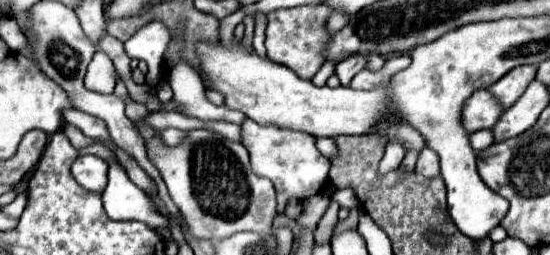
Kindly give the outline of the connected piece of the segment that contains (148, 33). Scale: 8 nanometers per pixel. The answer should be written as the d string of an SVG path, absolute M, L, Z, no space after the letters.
M161 21L149 22L131 40L124 43L126 54L131 58L145 60L148 65L146 83L156 86L159 79L167 72L165 52L171 42L171 32Z

